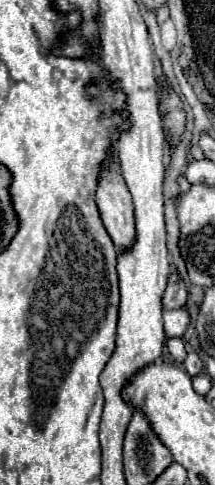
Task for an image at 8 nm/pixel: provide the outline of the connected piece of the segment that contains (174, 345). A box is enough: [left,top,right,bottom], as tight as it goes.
[167,339,187,363]

